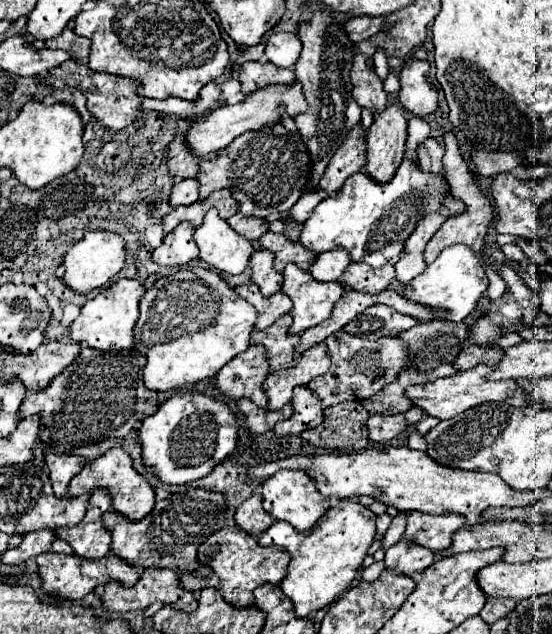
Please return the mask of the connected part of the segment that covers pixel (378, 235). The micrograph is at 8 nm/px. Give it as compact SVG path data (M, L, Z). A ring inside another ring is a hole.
M402 162L392 182L384 186L372 184L372 178L364 172L352 174L342 192L336 198L322 200L302 224L300 244L316 256L340 246L348 250L352 262L366 262L374 268L384 266L404 250L404 242L408 234L412 234L416 218L420 218L424 210L442 208L440 194L444 194L444 190L446 184L442 178L424 174L418 164L412 166L412 162Z

